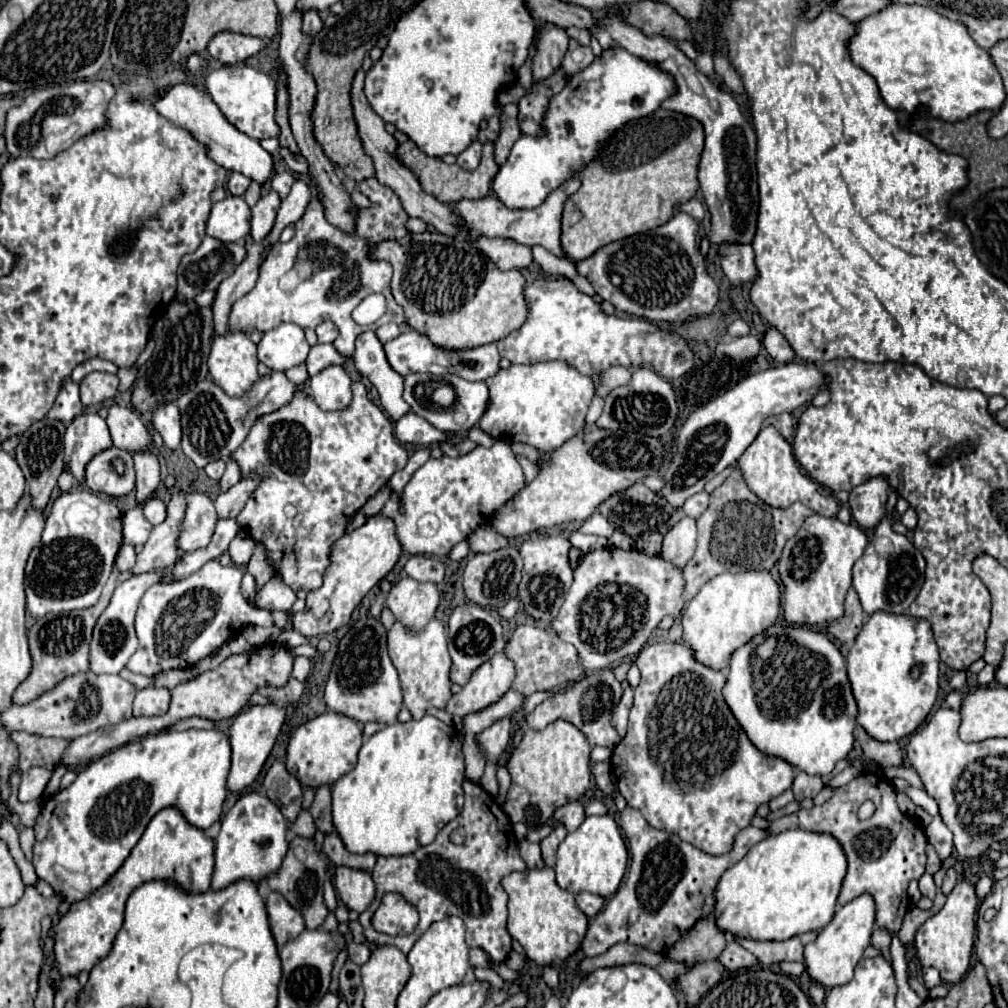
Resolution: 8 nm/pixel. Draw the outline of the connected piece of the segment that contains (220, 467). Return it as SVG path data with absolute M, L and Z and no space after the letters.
M215 460L213 464L207 464L207 466L205 466L205 472L207 472L207 476L209 476L211 480L221 480L221 476L223 476L225 472L225 461Z

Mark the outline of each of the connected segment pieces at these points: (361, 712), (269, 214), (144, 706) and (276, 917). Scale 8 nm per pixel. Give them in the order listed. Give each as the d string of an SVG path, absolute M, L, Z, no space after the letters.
M359 612L359 616L351 622L349 632L339 640L325 686L325 702L329 710L353 716L361 724L373 720L381 724L393 724L397 720L397 714L403 706L399 676L387 654L387 630L377 618L369 616L369 612Z
M269 190L251 208L251 212L253 212L253 216L251 216L251 234L253 234L255 240L263 240L271 232L279 204L281 204L279 194L275 190Z
M143 688L135 694L133 716L163 716L169 710L171 694L167 688Z
M271 892L267 896L267 912L271 930L275 936L277 946L297 938L305 930L305 920L299 910L295 910L279 892Z

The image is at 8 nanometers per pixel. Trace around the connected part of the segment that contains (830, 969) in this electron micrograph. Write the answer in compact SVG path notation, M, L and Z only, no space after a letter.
M861 894L849 904L841 906L835 912L833 920L819 932L817 940L805 946L805 966L811 980L819 982L825 988L847 984L853 978L853 970L871 942L873 928L875 928L875 900L871 894Z

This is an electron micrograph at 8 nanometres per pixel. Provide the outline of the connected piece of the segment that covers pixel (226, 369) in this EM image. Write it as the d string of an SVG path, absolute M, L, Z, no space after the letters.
M225 332L213 338L209 374L229 396L243 396L257 380L257 346L245 332Z

